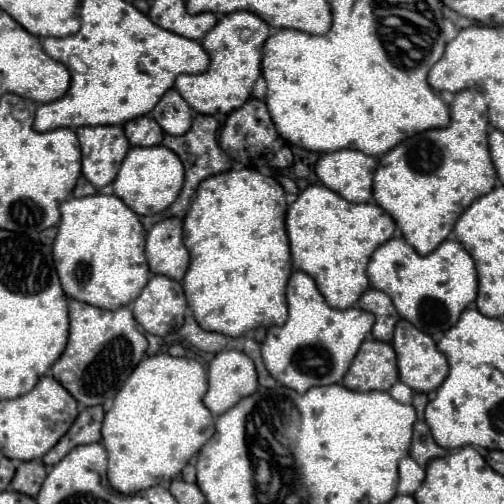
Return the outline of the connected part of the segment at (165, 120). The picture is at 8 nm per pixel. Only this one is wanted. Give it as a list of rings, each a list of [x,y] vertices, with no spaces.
[[[170,89],[168,93],[164,93],[160,103],[156,105],[156,123],[168,135],[180,135],[190,129],[192,109],[180,97],[180,93],[176,93],[176,89]]]

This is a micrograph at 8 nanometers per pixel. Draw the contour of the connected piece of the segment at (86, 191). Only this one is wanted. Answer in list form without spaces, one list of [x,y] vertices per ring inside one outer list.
[[[80,177],[76,187],[74,187],[74,195],[76,197],[86,197],[86,195],[94,195],[94,193],[96,193],[96,187],[86,177]]]

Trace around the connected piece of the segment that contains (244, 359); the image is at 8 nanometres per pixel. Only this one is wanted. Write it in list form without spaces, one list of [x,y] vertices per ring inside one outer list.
[[[220,351],[208,365],[208,383],[204,405],[218,417],[232,409],[236,401],[256,391],[258,377],[254,361],[242,351]]]

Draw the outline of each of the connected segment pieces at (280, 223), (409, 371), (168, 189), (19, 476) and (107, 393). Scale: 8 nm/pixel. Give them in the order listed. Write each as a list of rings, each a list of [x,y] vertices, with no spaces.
[[[230,169],[224,173],[216,173],[208,179],[204,179],[198,189],[196,189],[196,197],[192,201],[192,207],[188,211],[188,215],[184,217],[184,245],[190,253],[190,267],[184,275],[184,293],[188,299],[188,305],[194,313],[194,319],[198,321],[198,325],[206,331],[218,331],[222,335],[228,337],[240,337],[242,333],[246,333],[248,329],[256,329],[260,325],[282,325],[288,317],[288,309],[286,309],[286,297],[284,297],[284,289],[288,285],[288,277],[292,271],[292,263],[290,263],[290,247],[288,247],[288,235],[286,235],[286,225],[284,225],[284,217],[286,217],[286,193],[282,189],[282,185],[274,179],[274,177],[266,177],[256,169]]]
[[[400,319],[396,323],[396,331],[394,331],[394,339],[392,339],[392,347],[398,355],[398,369],[400,369],[400,381],[406,383],[408,387],[412,387],[418,393],[430,393],[432,389],[436,389],[448,375],[448,361],[444,357],[444,353],[440,353],[436,349],[436,343],[430,335],[426,335],[424,331],[416,329],[412,323]]]
[[[156,145],[156,147],[132,147],[128,151],[128,157],[124,157],[118,177],[114,179],[112,185],[116,197],[120,197],[134,213],[152,215],[164,211],[176,201],[182,183],[184,183],[182,161],[170,149],[164,149],[164,145]]]
[[[40,459],[24,461],[16,469],[16,475],[12,479],[12,489],[18,493],[26,493],[30,497],[36,497],[44,477],[46,477],[46,465]]]
[[[68,299],[68,309],[70,339],[60,359],[52,365],[52,377],[60,381],[68,389],[68,393],[76,397],[78,403],[86,407],[102,405],[106,399],[114,399],[114,395],[128,379],[132,369],[140,363],[148,347],[148,341],[128,307],[108,311],[76,299]]]

